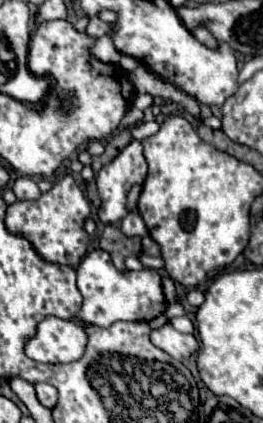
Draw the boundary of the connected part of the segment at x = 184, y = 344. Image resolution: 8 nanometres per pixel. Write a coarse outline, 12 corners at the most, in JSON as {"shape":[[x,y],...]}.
{"shape":[[170,323],[152,331],[152,343],[174,359],[198,351],[194,335]]}

